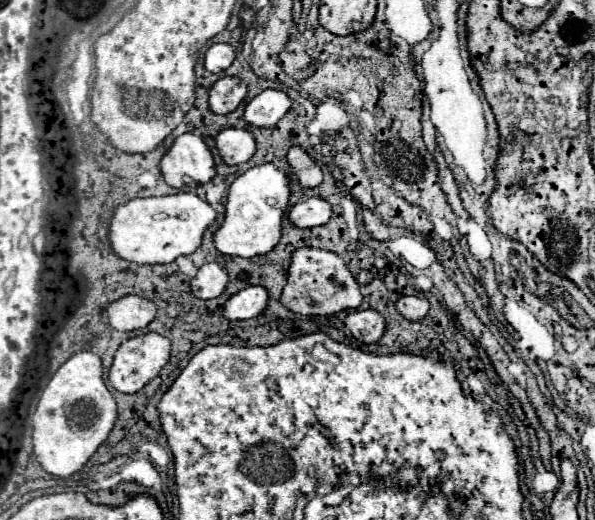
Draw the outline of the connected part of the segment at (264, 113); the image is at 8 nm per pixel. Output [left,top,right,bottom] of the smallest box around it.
[243,90,291,128]

